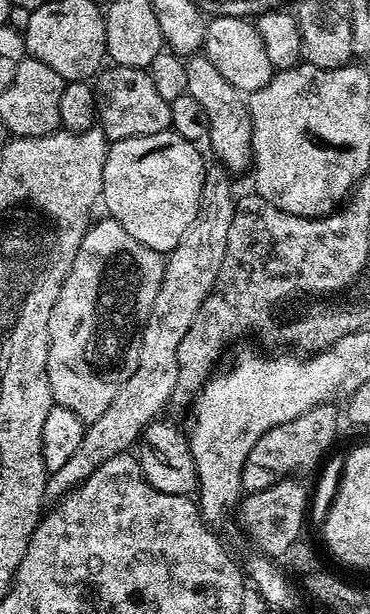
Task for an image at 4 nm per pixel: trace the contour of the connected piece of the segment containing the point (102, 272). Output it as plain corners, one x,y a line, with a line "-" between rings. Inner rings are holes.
112,218
105,219
95,219
84,234
84,238
76,250
76,258
72,258
72,266
64,278
64,286
60,286
60,298
56,298
56,306
52,306
52,314
48,322
50,345
48,346
46,373
48,374
50,389
54,395
54,403
57,407
72,410
72,414
76,414
84,422
100,418
100,414
104,414
104,410
108,410
108,406
112,406
112,398
116,398
120,386
124,386
124,382
128,382
128,378
132,378
132,370
136,370
136,362
140,362
142,327
148,322
148,314
152,310
152,302
156,302
156,294
160,290
162,279
164,278
164,270
166,269
163,253
151,248
145,248
143,244
136,242
136,238
132,238
132,234
128,234
128,230
124,230
120,226
120,222
116,222

